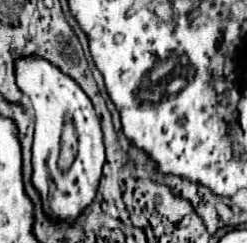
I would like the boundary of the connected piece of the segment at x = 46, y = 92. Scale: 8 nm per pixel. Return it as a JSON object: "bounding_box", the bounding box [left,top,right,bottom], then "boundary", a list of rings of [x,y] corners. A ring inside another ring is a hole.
{"bounding_box":[16,57,104,225],"boundary":[[[22,57],[16,61],[16,83],[20,91],[30,99],[36,111],[36,129],[34,129],[34,147],[32,147],[32,183],[40,193],[42,201],[48,199],[52,203],[52,215],[56,221],[64,221],[72,225],[84,209],[94,201],[96,189],[102,177],[104,165],[104,143],[102,143],[102,127],[94,113],[94,107],[86,93],[70,79],[62,75],[58,67],[46,63],[44,59]],[[72,119],[78,135],[78,157],[68,171],[60,171],[56,167],[56,159],[60,153],[60,135],[64,123]]]}

